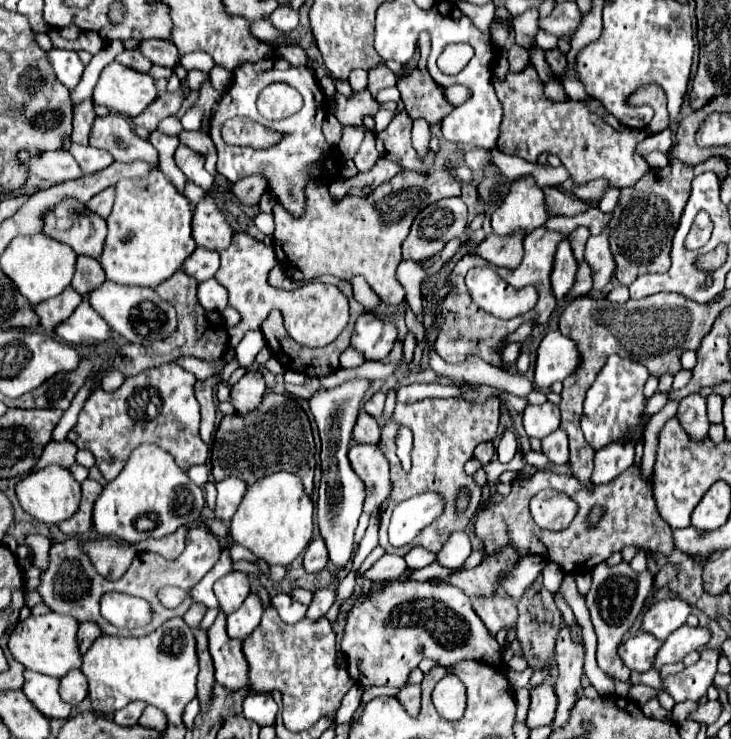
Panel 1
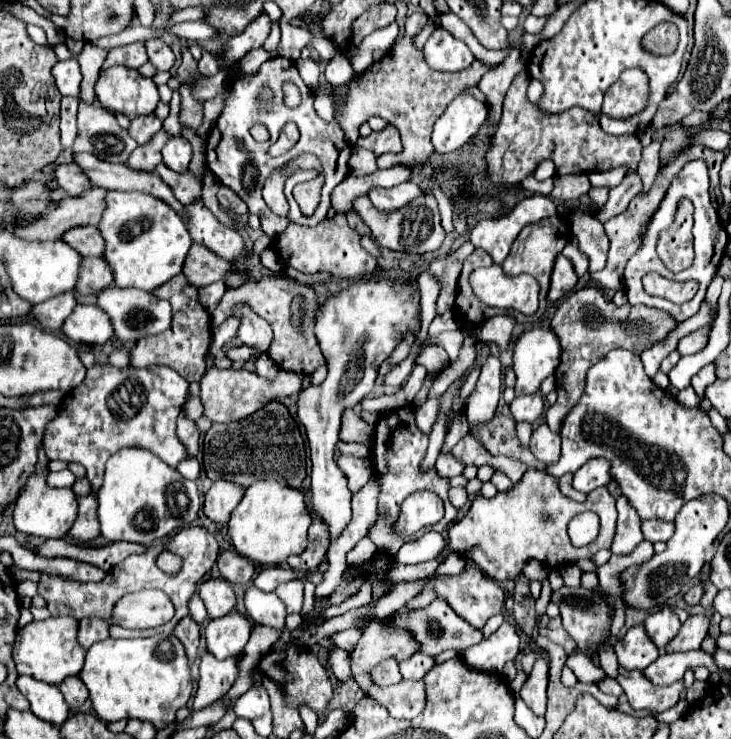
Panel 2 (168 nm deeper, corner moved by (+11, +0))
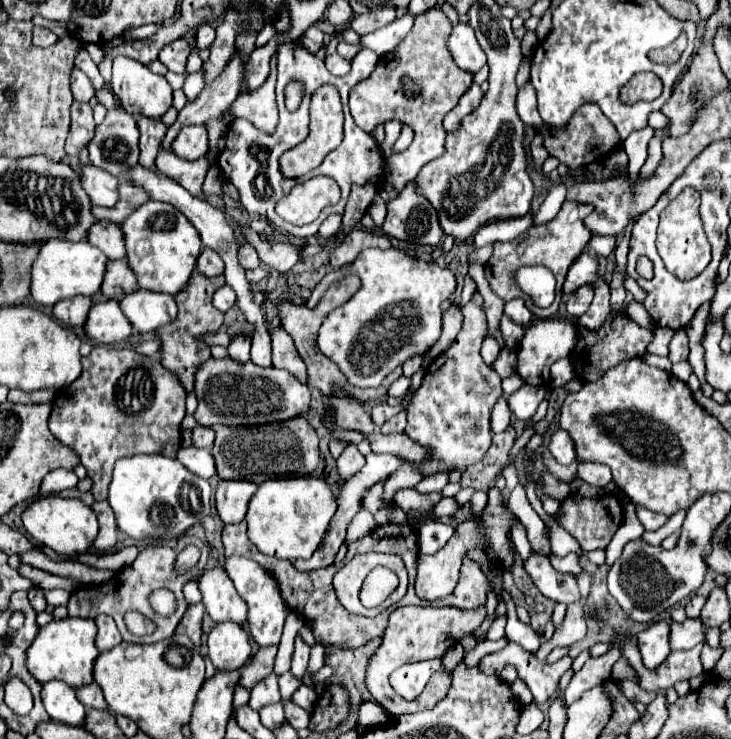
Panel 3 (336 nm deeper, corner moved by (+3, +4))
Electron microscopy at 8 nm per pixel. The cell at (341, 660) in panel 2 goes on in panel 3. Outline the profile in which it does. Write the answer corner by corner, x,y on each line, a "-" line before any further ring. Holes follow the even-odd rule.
362,509
362,511
352,519
352,523
350,523
350,527
348,527
346,543
356,541
358,537
362,537
362,535
370,533
370,531
372,531
372,529
376,529
376,527
378,527
378,523
374,521
372,513
370,513
370,511
366,511
366,509

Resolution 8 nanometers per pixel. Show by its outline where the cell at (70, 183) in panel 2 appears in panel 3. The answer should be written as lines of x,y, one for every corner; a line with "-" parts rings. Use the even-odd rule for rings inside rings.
84,165
82,171
84,191
92,197
94,205
112,209
118,203
118,179
96,169
94,165

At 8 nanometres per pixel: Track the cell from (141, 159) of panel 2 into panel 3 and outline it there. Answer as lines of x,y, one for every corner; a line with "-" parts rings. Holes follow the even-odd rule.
236,53
232,61
226,65
224,73
216,81
212,81
212,85
204,87
202,93
194,101
186,103
186,107
178,113
176,123
168,129
164,137
164,145
170,147
180,129
186,125
202,125
210,119
222,117
222,113
234,103
234,99
240,93
240,79
242,79
242,61

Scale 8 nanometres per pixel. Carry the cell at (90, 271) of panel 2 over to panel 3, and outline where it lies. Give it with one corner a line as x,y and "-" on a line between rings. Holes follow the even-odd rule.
126,259
120,261
110,261
108,263
108,277
104,279
102,285
102,293
108,299
116,299
120,301
124,295
138,291
138,283
136,283
136,275
130,269

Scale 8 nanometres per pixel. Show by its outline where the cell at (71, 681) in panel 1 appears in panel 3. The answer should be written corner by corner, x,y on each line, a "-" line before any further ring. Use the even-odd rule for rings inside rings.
98,683
84,685
84,689
78,689
76,695
80,697
80,701
86,707
92,707
92,709
106,709
108,707
108,703
104,701
104,695
102,695
102,689
100,689

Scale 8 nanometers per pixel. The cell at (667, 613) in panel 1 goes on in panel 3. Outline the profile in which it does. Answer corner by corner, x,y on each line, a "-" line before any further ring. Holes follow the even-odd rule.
686,619
684,623
670,623
670,645
672,649
692,649
706,641
704,623
700,619

